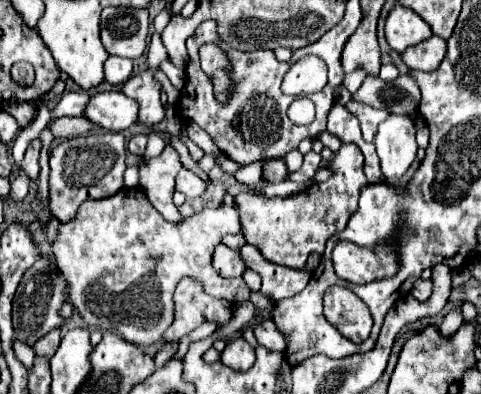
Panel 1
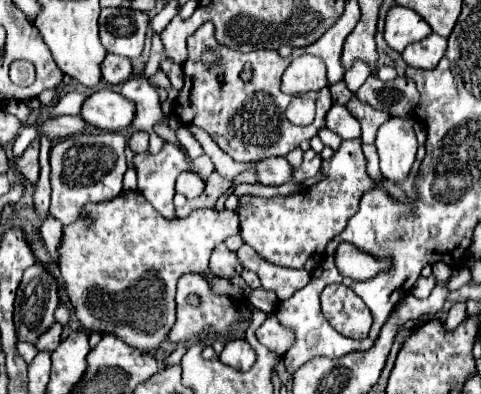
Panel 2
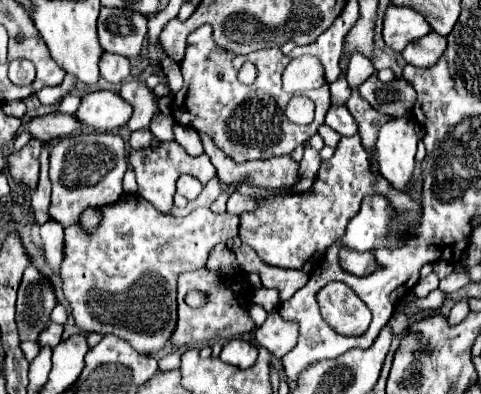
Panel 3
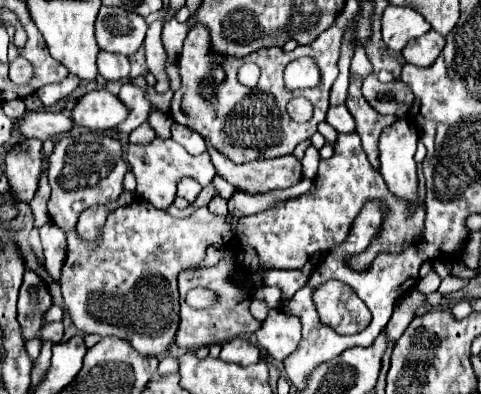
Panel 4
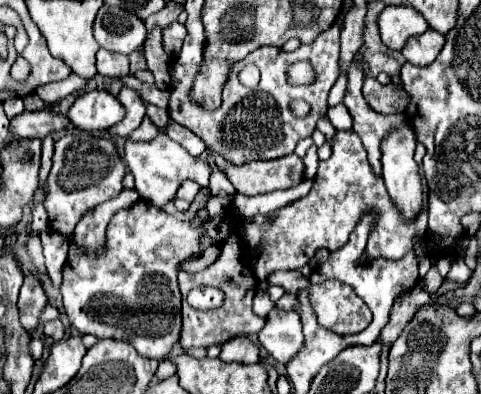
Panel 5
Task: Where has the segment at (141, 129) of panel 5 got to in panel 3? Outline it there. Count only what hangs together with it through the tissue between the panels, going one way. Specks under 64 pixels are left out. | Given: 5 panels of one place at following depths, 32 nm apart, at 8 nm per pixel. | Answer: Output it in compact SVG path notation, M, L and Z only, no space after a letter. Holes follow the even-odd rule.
M140 128L130 134L130 146L132 148L148 148L152 144L152 138L154 138L154 134L150 128Z

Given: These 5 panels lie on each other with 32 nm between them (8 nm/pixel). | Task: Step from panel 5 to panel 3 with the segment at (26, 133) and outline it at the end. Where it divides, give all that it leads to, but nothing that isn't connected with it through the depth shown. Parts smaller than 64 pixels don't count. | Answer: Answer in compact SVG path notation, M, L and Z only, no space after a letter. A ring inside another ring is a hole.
M42 114L32 116L24 124L24 132L28 132L32 138L38 138L42 142L62 138L74 130L80 128L80 122L72 118L70 114Z

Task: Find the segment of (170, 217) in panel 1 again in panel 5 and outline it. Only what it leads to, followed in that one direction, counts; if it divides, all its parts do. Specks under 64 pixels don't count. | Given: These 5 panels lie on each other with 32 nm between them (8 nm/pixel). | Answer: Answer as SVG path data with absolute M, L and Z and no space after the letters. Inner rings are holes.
M158 134L154 140L148 142L134 142L128 138L124 144L124 162L134 176L136 190L144 200L152 202L154 206L162 206L168 202L168 198L174 198L176 190L184 180L193 180L202 188L207 187L210 168L206 164L206 156L208 154L204 152L200 160L192 158L178 142L170 140L166 134Z

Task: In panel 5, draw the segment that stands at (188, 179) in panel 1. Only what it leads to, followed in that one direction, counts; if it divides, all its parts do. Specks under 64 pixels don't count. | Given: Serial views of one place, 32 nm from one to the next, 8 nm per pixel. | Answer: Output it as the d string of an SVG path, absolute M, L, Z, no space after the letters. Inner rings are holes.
M186 180L186 182L182 182L182 188L178 190L178 194L176 194L176 198L180 198L180 200L188 200L188 202L192 202L192 200L194 200L194 196L198 194L198 190L200 190L200 186L198 186L196 182L192 182L192 180Z

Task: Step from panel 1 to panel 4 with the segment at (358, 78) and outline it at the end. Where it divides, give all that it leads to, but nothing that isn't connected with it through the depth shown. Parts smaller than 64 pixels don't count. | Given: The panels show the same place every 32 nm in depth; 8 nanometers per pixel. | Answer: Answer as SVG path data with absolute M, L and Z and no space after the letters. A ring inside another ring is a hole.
M358 47L352 58L350 66L350 75L358 75L362 79L366 78L372 72L372 65L368 60L365 48Z

